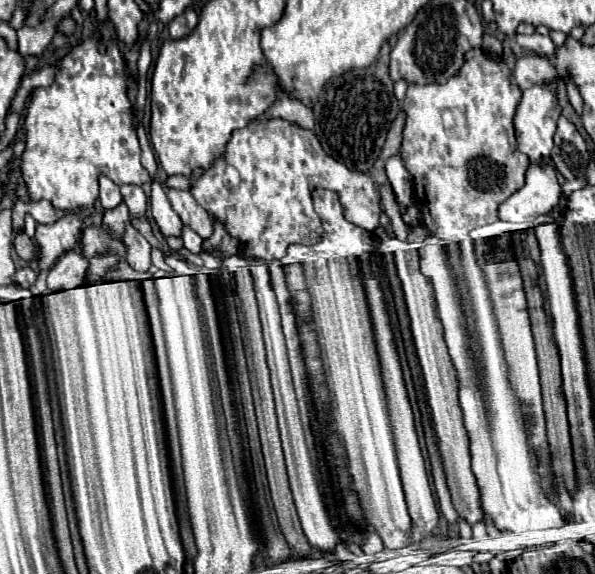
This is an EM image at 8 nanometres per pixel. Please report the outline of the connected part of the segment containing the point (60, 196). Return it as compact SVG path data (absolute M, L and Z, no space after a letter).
M88 38L60 60L56 82L48 88L34 88L24 116L26 150L22 154L20 172L32 200L48 200L58 210L90 208L98 198L98 174L106 172L116 184L152 182L140 164L140 144L132 126L132 102L126 96L126 64L114 42L106 42L106 54L98 52L98 40Z

